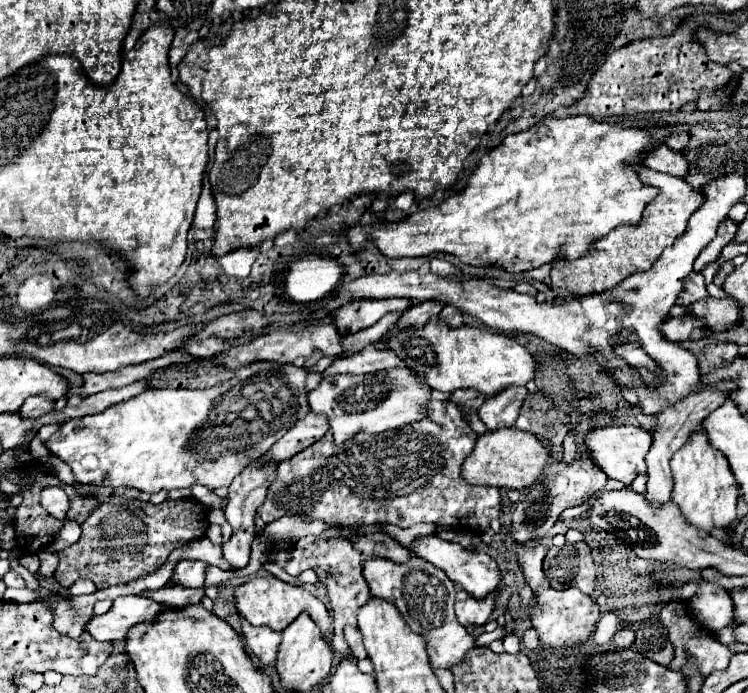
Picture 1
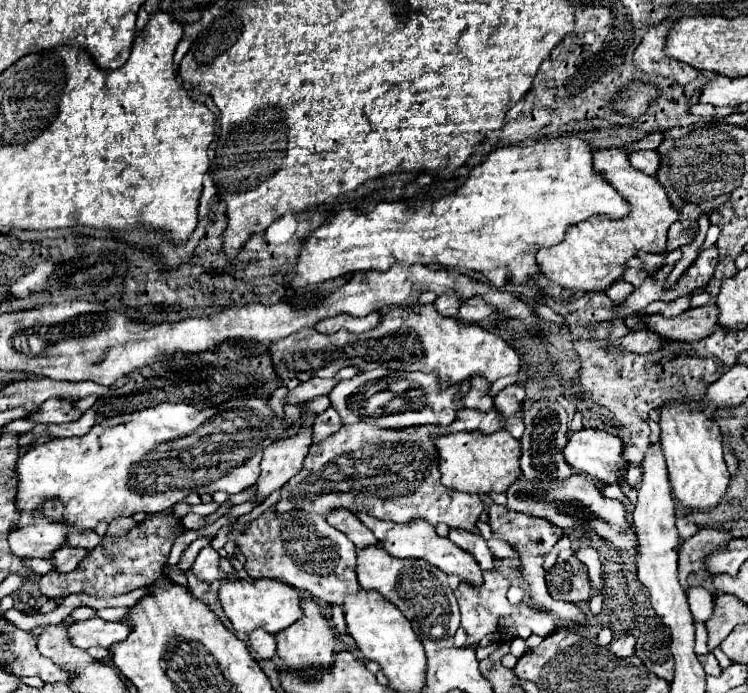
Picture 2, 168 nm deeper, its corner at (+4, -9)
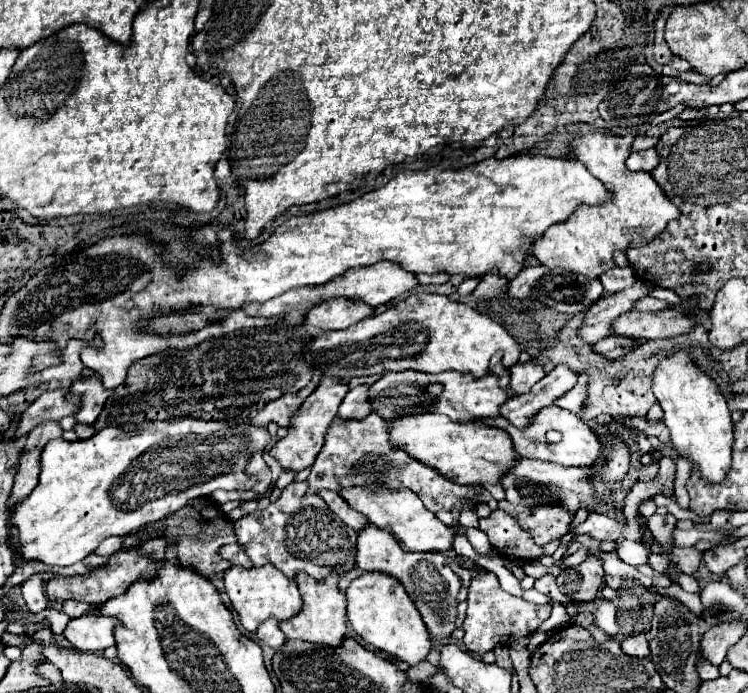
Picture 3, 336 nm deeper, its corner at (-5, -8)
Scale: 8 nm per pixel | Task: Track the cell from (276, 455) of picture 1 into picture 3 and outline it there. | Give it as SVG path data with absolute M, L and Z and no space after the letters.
M361 386L361 388L355 388L355 390L347 392L347 396L343 398L343 402L339 406L339 418L361 420L371 412L369 404L367 404L367 398L365 398L365 390L367 390L367 386Z

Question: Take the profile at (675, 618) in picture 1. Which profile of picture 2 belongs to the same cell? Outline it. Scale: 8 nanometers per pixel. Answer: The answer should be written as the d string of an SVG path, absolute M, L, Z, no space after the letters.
M710 653L710 657L700 657L700 663L702 663L706 675L718 677L722 673L722 669L720 669L720 665L718 665L718 661L716 661L716 657L712 653Z

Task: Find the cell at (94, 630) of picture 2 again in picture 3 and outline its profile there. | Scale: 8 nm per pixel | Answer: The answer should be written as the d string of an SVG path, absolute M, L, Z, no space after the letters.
M81 616L71 618L63 636L79 652L103 652L107 646L115 644L113 630L115 618L105 616Z

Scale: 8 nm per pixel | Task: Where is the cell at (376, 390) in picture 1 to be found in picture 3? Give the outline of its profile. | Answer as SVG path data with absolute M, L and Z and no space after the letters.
M403 370L403 372L387 372L379 380L375 380L369 386L369 398L373 404L373 414L379 414L381 418L395 422L401 416L413 414L445 414L453 422L467 424L477 418L495 418L499 414L501 402L511 398L511 392L503 392L497 384L497 376L487 374L483 378L473 378L471 374L449 370L445 374L425 374L415 370Z

